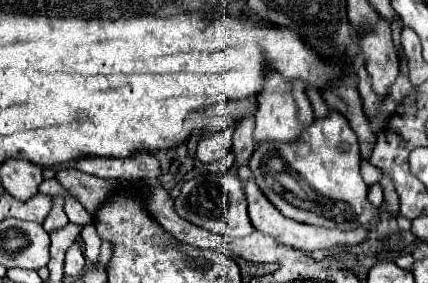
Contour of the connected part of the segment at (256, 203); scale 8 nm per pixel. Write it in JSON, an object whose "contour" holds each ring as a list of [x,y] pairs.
{"contour":[[[247,181],[245,185],[245,195],[247,195],[247,203],[249,203],[249,217],[251,223],[257,231],[275,237],[279,243],[301,249],[301,251],[319,251],[319,249],[335,249],[335,247],[355,247],[361,245],[367,239],[367,229],[359,227],[355,231],[341,231],[341,229],[321,229],[321,227],[313,227],[313,225],[305,225],[305,223],[297,223],[293,219],[287,219],[285,215],[281,215],[271,201],[261,193],[261,189],[255,185],[255,181]]]}

